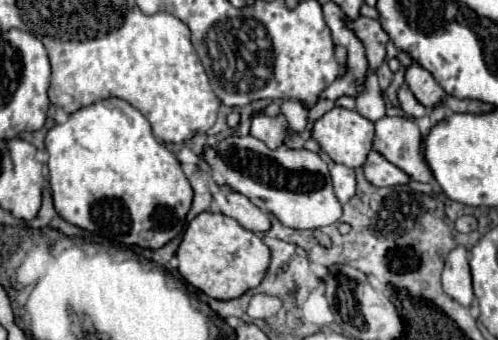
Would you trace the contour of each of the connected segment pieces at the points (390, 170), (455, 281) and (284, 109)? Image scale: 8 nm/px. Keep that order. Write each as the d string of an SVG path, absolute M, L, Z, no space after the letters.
M371 151L365 165L365 177L371 185L375 187L391 187L391 185L407 185L411 181L409 175L405 175L405 171L401 171L399 167L395 167L393 163L389 163L383 155Z
M457 245L445 257L445 269L443 269L441 281L447 295L451 295L457 303L465 307L471 305L473 301L471 273L469 273L469 261L467 261L467 249L463 245Z
M287 99L281 103L281 113L285 115L285 119L289 121L291 129L295 133L303 133L307 127L307 113L309 109L303 103L297 103L293 99Z

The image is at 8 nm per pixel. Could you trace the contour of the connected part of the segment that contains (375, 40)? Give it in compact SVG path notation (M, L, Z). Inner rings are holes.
M359 17L351 21L351 31L361 39L367 51L367 61L371 69L377 69L385 61L385 47L387 47L387 33L381 29L381 23L377 19Z

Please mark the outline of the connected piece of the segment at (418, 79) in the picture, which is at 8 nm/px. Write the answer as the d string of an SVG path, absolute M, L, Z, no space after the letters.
M413 63L405 71L405 81L407 81L409 89L413 91L415 99L421 105L425 105L427 109L433 109L435 105L439 105L447 97L443 87L433 79L433 75L429 71L425 71L423 67L419 67L417 63Z

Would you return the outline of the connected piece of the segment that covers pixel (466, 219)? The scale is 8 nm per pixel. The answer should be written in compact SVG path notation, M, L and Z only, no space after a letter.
M463 215L463 217L459 217L455 221L455 229L459 233L471 233L471 231L477 229L477 219L475 217L469 217L469 215Z

